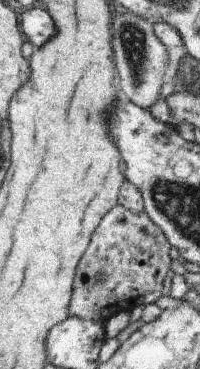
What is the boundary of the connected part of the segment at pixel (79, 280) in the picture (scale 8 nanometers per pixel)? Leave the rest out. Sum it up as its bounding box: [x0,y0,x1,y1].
[69,205,173,323]

